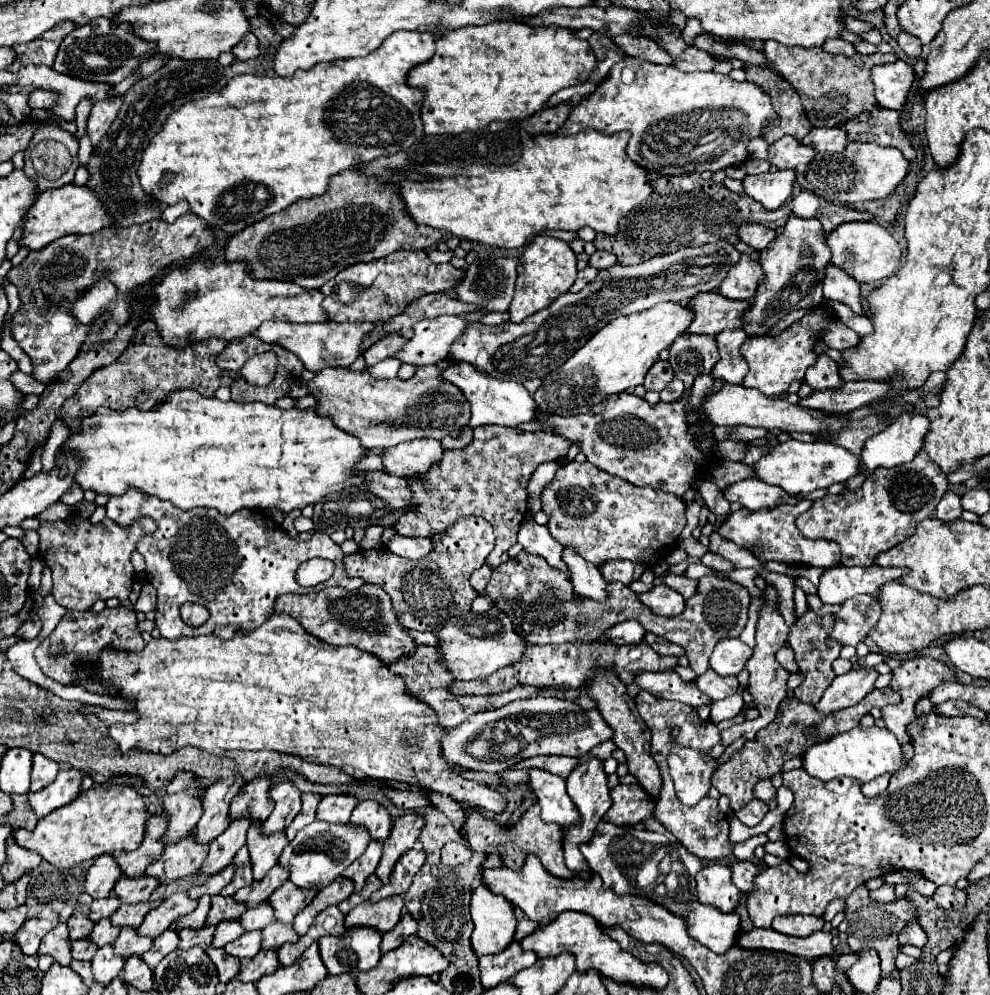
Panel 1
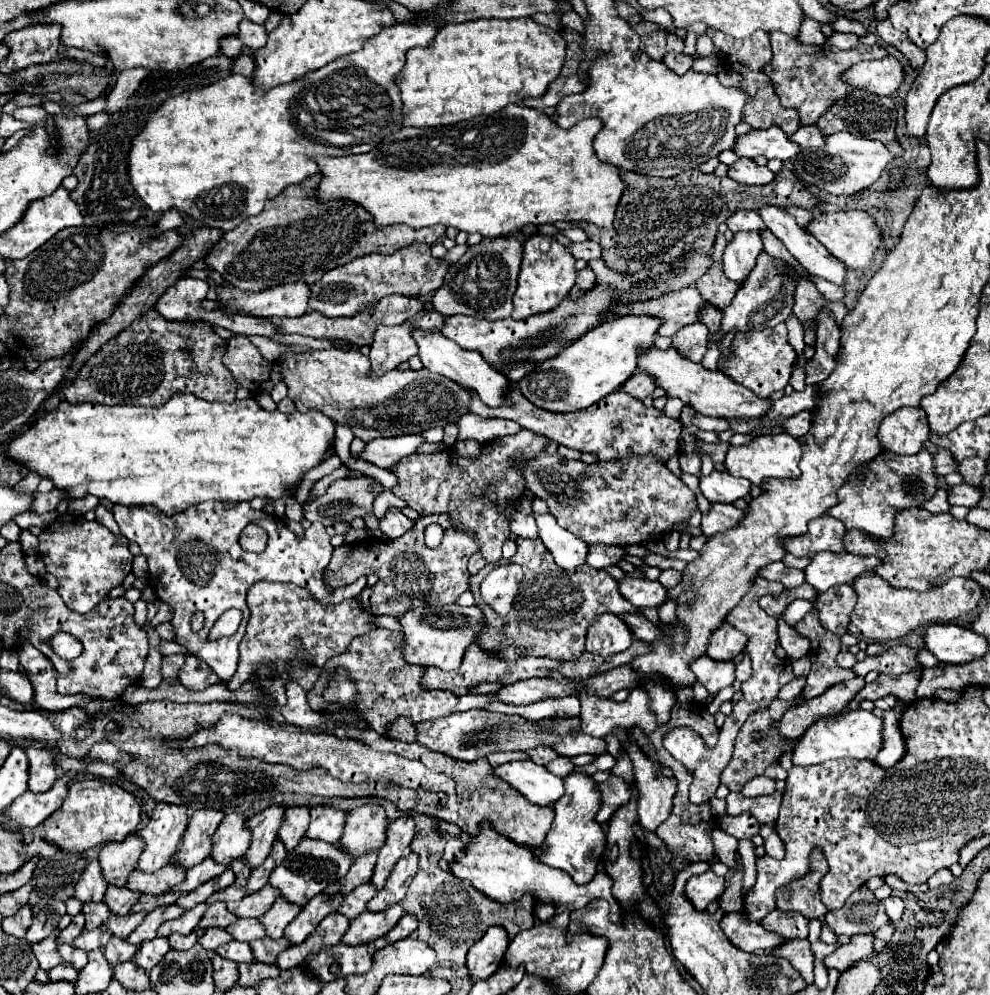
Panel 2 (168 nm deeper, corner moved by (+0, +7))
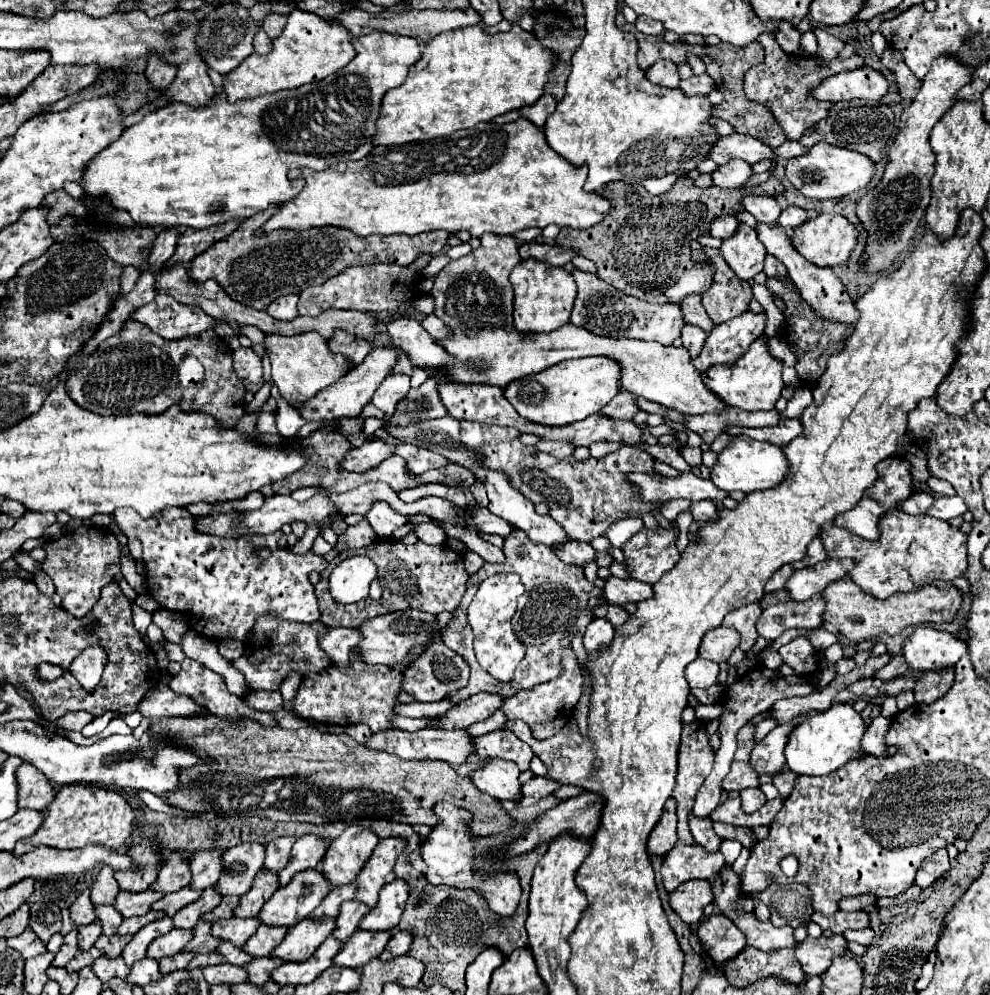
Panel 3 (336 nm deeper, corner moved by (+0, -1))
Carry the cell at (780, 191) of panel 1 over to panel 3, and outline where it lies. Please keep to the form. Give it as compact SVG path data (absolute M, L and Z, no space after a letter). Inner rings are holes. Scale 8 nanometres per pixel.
M733 158L731 162L717 166L711 172L711 178L713 178L713 184L719 188L741 188L749 180L751 174L753 170L747 162Z

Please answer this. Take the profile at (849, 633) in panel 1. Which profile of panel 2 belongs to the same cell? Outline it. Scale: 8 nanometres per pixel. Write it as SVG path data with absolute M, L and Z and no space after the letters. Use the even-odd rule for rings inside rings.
M849 584L835 586L817 596L815 608L819 610L819 620L829 632L843 636L847 634L851 622L851 610L855 610L855 590Z

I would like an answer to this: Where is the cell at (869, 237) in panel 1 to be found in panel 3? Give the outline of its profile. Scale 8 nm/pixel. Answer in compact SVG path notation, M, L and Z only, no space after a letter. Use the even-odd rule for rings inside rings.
M819 214L819 216L803 222L801 226L797 226L793 230L791 242L793 242L795 250L809 262L823 266L823 268L831 268L831 266L837 266L837 264L843 264L849 260L849 256L855 248L855 242L857 242L857 230L847 218L843 218L839 214Z

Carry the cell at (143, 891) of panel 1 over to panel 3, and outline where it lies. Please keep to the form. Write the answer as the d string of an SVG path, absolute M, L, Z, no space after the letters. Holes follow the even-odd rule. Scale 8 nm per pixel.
M95 906L95 914L103 926L105 936L113 936L117 926L123 922L123 916L113 906Z

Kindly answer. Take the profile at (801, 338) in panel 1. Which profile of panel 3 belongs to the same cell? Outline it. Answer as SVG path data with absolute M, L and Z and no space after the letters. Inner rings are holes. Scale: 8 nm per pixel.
M757 338L737 362L717 364L717 366L711 366L707 372L703 372L703 382L727 406L747 410L747 412L773 410L783 388L781 370L783 370L783 364L769 354L765 338Z

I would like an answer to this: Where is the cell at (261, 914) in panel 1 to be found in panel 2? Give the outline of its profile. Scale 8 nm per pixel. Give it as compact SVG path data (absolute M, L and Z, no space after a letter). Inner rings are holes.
M237 918L231 926L227 926L227 932L231 932L233 938L239 942L251 942L265 936L263 926L259 926L259 918Z

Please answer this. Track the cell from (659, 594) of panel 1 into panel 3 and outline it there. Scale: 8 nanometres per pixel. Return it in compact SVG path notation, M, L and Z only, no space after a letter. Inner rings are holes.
M609 576L603 584L603 596L607 598L609 604L627 604L627 602L641 602L645 598L653 596L653 588L645 582L633 580L633 578L615 578Z

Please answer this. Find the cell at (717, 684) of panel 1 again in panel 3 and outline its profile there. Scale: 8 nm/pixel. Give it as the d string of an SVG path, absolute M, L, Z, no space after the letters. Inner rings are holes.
M697 658L693 660L687 668L685 668L685 678L689 682L691 688L709 688L717 682L717 674L719 674L719 664Z

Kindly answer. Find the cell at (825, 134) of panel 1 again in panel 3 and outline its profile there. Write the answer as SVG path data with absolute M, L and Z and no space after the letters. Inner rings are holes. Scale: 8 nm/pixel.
M787 140L785 144L781 144L779 148L775 148L775 158L773 162L779 162L779 160L789 160L789 158L797 158L797 156L803 156L807 152L807 148L799 142L791 142Z

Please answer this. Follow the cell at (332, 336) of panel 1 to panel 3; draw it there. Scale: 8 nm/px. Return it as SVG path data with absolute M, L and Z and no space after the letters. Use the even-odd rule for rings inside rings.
M157 294L153 302L137 308L129 320L149 326L165 340L179 340L191 334L199 334L213 328L215 324L215 320L203 314L203 310L197 306L179 304L167 294Z

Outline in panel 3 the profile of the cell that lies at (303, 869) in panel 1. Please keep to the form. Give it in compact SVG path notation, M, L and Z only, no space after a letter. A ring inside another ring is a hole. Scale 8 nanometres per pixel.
M303 870L299 874L293 876L293 880L285 886L285 888L279 888L271 900L267 900L259 912L259 922L261 924L267 924L267 926L295 926L297 922L301 922L303 918L307 918L319 904L321 900L329 894L333 886L327 882L327 878L319 872L319 870Z

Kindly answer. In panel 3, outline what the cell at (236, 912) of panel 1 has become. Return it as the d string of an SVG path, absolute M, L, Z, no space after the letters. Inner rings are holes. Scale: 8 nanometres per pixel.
M199 920L197 926L193 928L193 940L185 946L185 952L195 952L195 954L209 954L215 952L221 940L211 938L211 924L205 920Z

